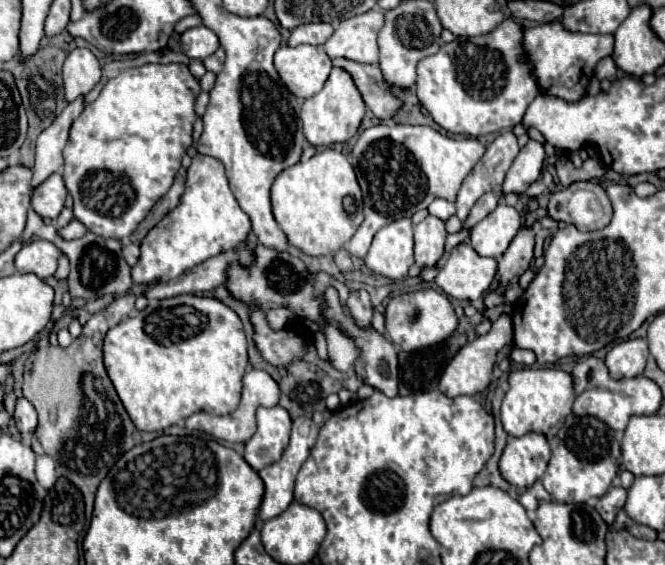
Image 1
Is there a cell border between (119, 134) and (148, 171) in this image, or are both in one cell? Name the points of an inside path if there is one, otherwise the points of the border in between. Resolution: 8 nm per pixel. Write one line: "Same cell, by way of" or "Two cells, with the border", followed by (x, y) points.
Same cell, by way of (135, 146)

